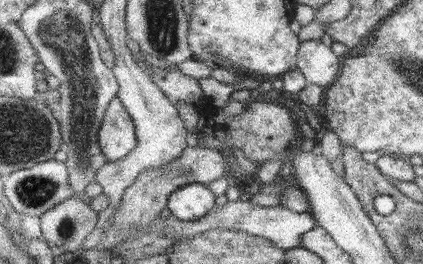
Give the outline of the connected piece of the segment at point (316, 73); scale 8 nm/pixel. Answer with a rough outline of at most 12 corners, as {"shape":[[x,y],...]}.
{"shape":[[320,40],[301,42],[298,70],[322,88],[340,75],[340,56]]}

